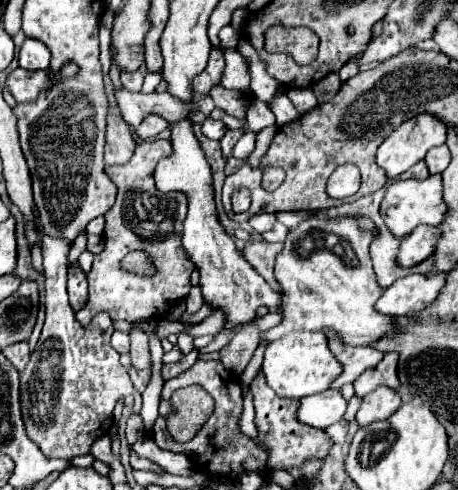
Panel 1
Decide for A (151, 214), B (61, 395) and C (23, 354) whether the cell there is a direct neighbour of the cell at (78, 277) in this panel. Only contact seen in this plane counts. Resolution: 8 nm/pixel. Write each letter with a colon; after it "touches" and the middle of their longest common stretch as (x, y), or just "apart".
A: touches (87, 296)
B: touches (67, 293)
C: apart

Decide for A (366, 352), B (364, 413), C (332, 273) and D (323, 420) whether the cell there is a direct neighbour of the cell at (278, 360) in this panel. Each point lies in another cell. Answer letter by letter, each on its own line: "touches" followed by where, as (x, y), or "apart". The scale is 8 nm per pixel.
A: touches (337, 361)
B: apart
C: touches (297, 331)
D: touches (314, 393)

